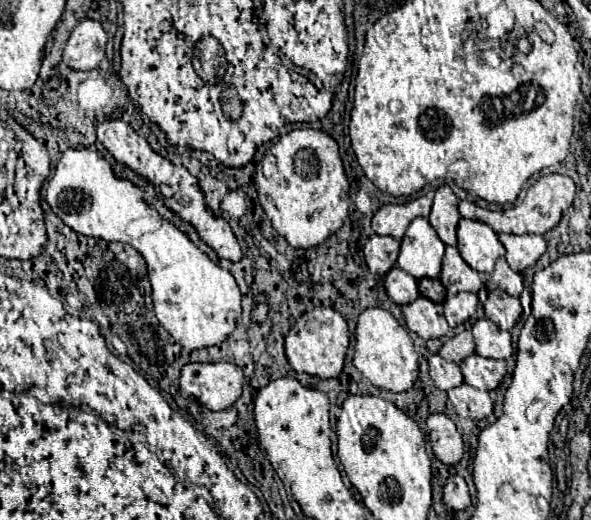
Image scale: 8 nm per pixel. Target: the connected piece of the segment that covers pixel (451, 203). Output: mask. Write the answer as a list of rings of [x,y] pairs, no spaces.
[[[441,186],[435,192],[429,224],[435,228],[437,236],[443,244],[457,246],[457,224],[461,220],[461,214],[457,210],[457,196],[451,192],[449,186]]]

